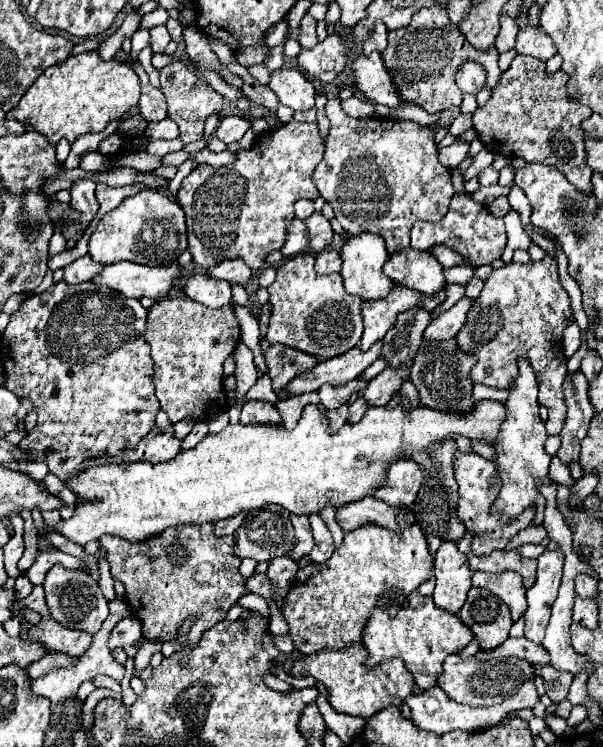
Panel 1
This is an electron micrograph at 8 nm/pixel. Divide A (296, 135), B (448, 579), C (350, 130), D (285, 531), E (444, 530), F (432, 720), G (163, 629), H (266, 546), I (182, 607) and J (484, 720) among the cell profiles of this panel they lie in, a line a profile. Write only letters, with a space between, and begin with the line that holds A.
A
B
C
D H
E
F J
G I

